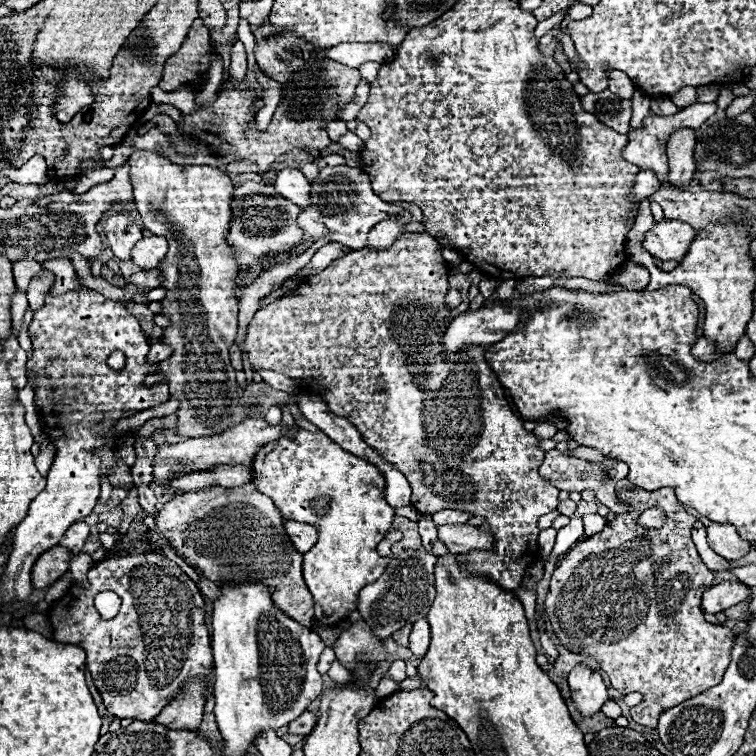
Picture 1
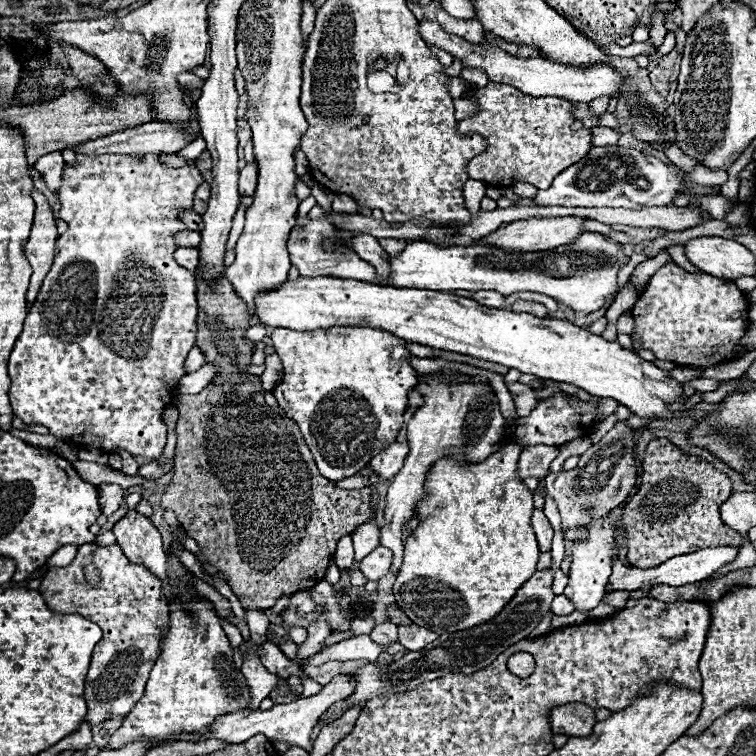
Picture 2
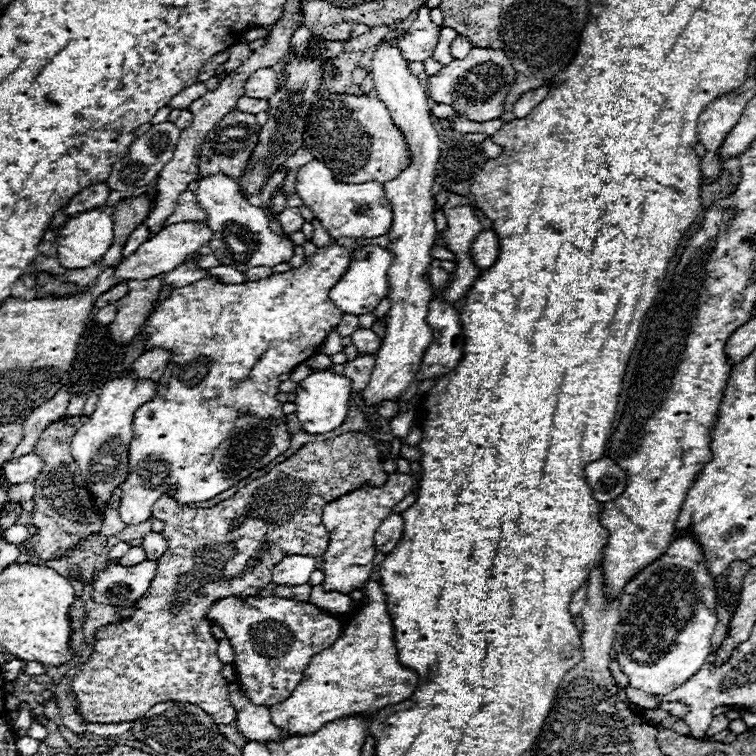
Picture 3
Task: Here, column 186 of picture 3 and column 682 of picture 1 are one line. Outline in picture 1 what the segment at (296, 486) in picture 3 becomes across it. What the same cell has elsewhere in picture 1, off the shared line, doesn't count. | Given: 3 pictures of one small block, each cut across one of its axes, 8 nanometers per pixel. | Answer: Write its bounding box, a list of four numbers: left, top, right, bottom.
[544,486,736,728]

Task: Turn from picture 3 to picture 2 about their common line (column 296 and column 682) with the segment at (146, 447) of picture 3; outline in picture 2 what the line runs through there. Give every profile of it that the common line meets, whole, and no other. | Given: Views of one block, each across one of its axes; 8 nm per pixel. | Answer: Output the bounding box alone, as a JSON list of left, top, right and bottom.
[632,262,748,368]

